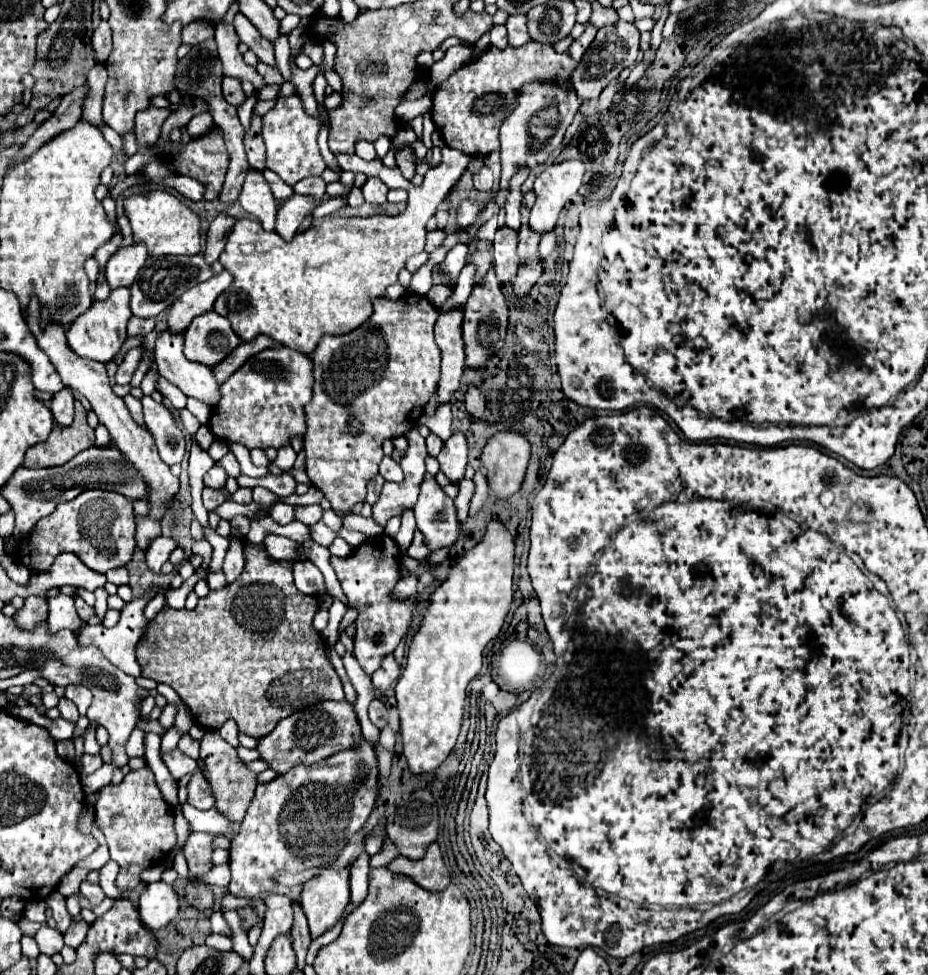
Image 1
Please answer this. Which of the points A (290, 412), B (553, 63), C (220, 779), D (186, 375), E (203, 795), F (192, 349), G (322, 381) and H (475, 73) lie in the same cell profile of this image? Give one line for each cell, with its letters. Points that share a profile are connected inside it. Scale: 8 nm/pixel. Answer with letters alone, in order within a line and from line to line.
A
B H
C
D
E
F
G

